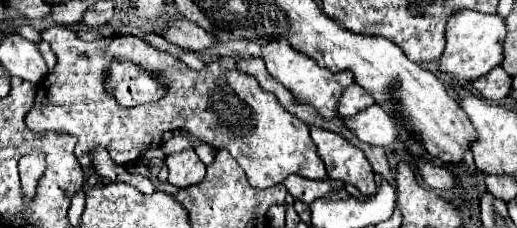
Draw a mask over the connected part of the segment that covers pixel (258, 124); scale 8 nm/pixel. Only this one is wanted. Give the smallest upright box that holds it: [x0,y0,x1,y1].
[26,27,326,189]

